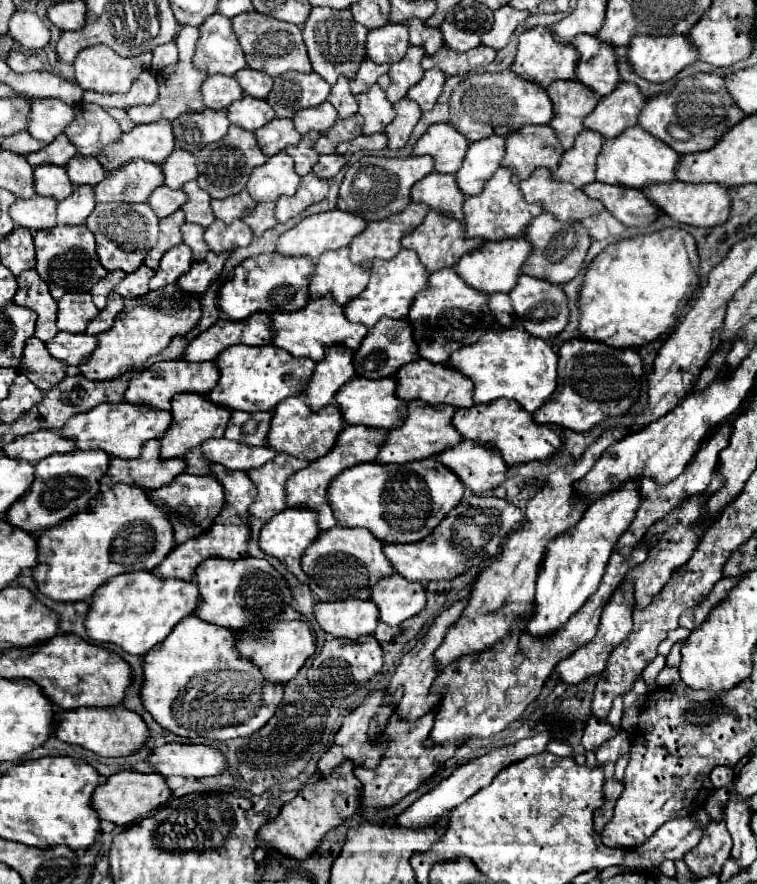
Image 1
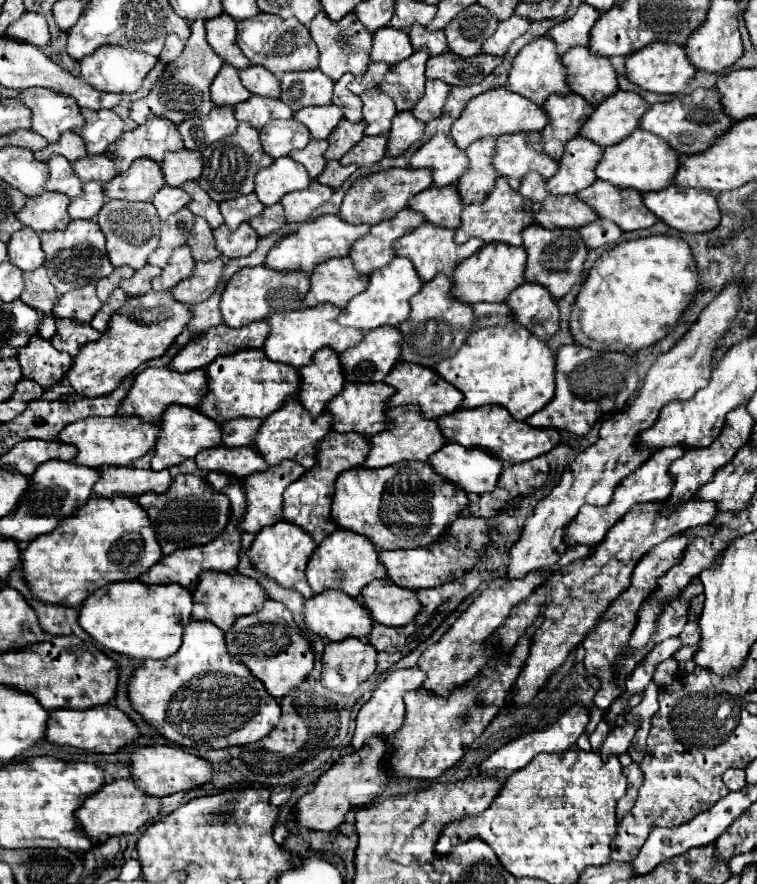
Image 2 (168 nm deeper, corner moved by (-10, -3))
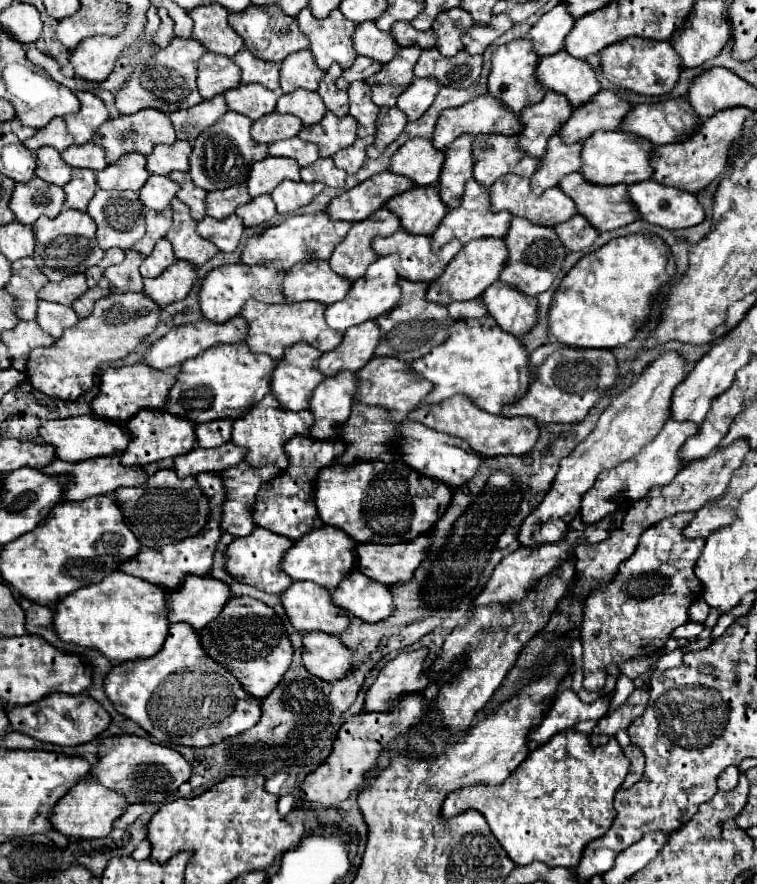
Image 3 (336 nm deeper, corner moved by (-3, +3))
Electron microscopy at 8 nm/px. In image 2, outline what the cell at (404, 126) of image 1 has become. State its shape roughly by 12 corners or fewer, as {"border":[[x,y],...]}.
{"border":[[398,112],[388,134],[388,154],[400,156],[424,136],[424,122]]}

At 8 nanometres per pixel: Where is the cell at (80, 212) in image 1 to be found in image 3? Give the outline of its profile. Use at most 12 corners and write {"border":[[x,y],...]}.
{"border":[[73,170],[63,186],[65,208],[87,210],[97,190],[95,172]]}

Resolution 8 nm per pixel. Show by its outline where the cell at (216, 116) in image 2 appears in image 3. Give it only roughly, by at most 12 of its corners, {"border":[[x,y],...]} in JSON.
{"border":[[223,96],[173,112],[179,140],[195,138],[227,112]]}

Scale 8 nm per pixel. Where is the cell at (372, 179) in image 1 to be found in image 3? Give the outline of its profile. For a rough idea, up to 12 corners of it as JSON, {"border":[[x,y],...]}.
{"border":[[389,170],[335,196],[331,220],[359,222],[409,190],[409,178]]}

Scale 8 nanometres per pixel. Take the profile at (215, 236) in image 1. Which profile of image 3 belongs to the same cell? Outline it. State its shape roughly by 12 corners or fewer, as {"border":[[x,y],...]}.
{"border":[[205,216],[197,232],[221,252],[233,252],[243,236],[243,222]]}

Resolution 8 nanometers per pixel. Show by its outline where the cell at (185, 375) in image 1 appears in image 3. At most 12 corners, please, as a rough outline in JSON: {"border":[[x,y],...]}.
{"border":[[141,362],[101,372],[93,414],[125,424],[159,410],[179,366]]}

